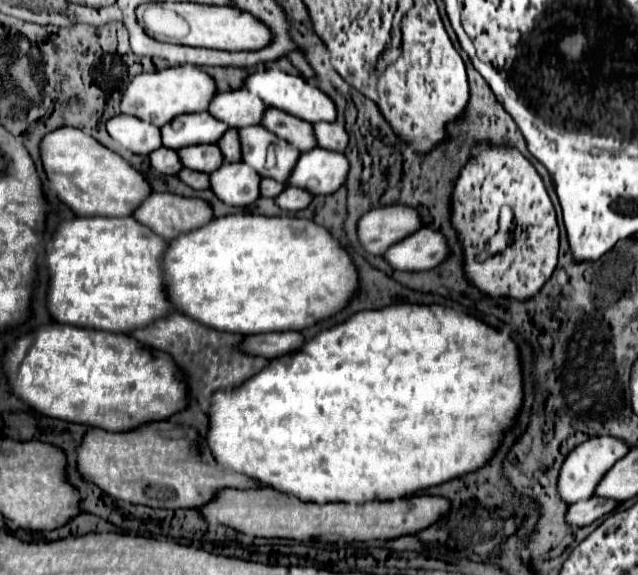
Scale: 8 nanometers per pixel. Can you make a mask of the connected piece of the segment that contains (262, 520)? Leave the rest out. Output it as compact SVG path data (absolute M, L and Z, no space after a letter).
M270 488L262 490L222 490L210 504L202 506L200 512L208 520L216 520L226 524L238 532L262 538L318 538L326 534L340 534L346 540L394 540L400 536L416 534L434 522L438 522L444 514L450 512L450 502L442 496L408 496L392 502L364 502L364 504L346 504L346 502L302 502L292 496L284 496L284 492L276 492Z

